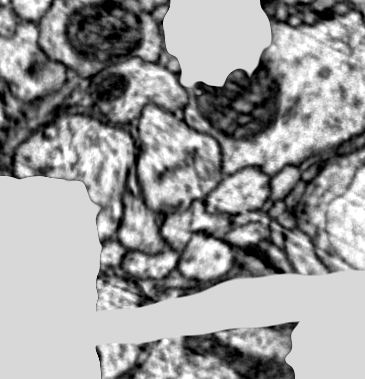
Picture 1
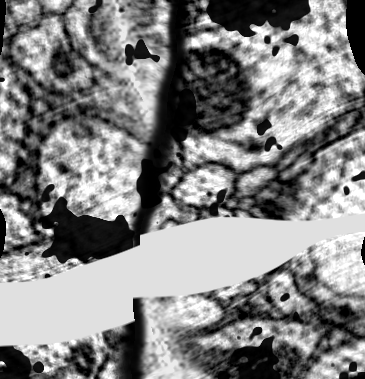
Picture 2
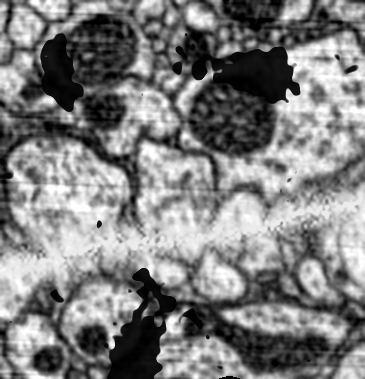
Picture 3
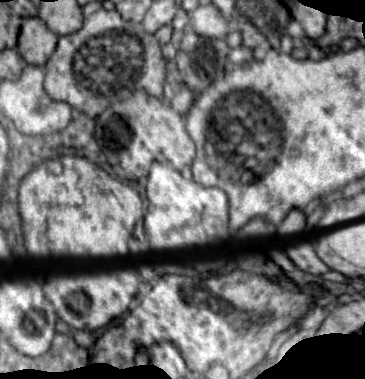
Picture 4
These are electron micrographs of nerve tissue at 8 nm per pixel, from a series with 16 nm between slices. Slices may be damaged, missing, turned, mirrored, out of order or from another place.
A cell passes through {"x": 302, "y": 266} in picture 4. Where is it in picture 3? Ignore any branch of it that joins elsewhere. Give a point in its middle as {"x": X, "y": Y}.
{"x": 310, "y": 272}

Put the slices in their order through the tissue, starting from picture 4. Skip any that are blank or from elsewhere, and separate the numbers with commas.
4, 1, 3, 2

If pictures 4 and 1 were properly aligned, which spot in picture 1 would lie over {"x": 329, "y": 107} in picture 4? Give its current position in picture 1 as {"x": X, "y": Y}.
{"x": 324, "y": 70}

